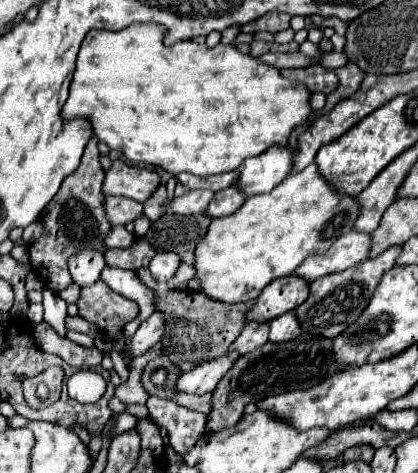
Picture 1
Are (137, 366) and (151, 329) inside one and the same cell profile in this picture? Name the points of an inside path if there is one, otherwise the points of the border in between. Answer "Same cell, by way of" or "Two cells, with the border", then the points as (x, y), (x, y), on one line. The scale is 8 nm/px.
Two cells, with the border (134, 358), (137, 356), (144, 355), (158, 342), (161, 342)

